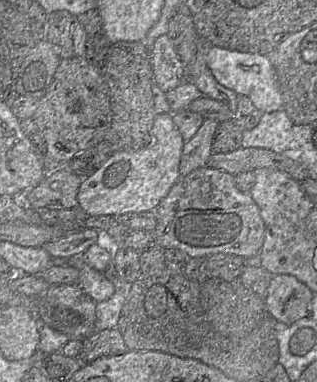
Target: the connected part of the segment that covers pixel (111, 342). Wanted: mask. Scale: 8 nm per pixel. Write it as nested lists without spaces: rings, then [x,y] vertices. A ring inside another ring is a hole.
[[[117,328],[94,332],[83,340],[78,359],[88,364],[100,357],[118,356],[127,352],[123,337]]]

